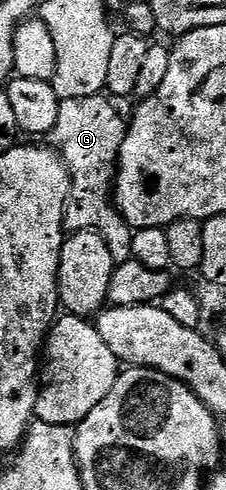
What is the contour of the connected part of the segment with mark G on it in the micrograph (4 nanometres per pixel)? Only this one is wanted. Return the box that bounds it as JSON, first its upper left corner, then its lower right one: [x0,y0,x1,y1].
[51,94,135,242]

